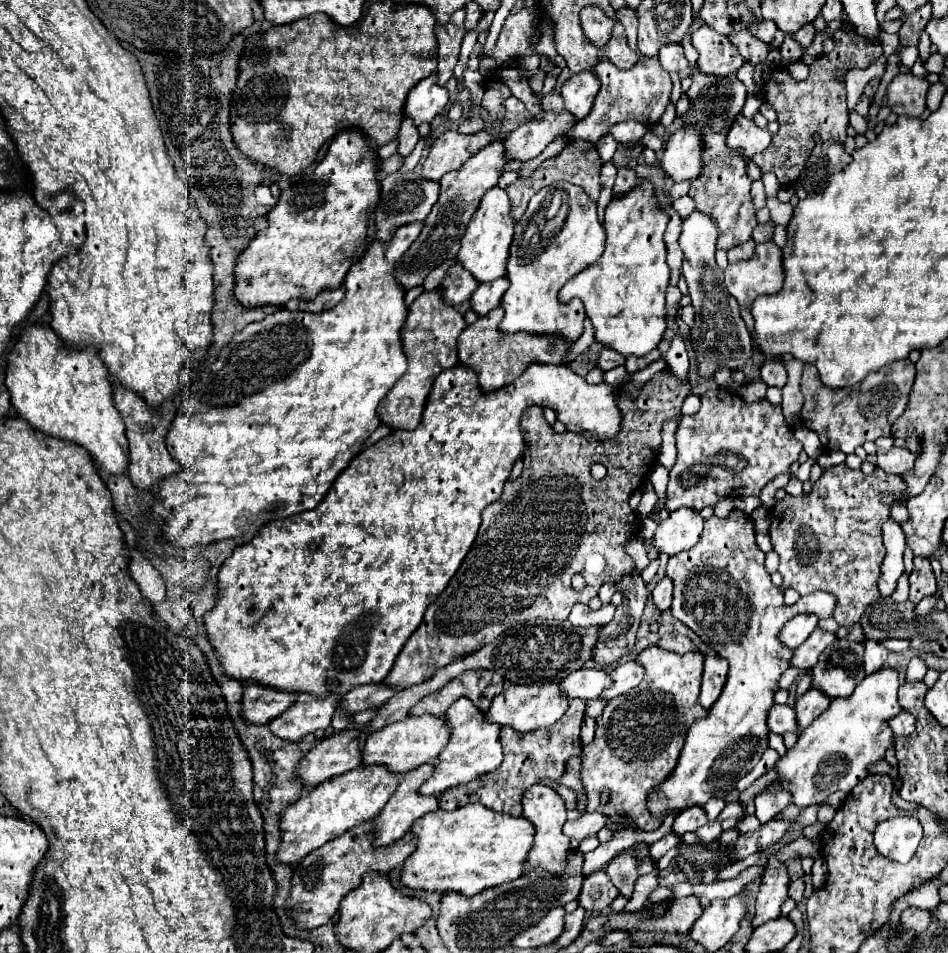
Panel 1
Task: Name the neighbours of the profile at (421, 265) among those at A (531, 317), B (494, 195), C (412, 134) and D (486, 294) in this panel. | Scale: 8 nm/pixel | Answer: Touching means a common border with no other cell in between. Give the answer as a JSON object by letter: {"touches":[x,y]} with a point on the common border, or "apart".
{"A":"apart","B":{"touches":[471,219]},"C":"apart","D":"apart"}

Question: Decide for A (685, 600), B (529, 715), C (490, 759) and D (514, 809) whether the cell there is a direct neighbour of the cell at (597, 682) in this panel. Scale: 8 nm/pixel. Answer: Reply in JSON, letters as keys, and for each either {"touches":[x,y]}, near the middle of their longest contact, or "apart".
{"A":"apart","B":{"touches":[562,691]},"C":"apart","D":{"touches":[577,698]}}

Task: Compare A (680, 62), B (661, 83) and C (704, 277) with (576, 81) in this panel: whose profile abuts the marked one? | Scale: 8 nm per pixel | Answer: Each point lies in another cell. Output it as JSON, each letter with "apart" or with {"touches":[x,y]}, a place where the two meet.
{"A":"apart","B":{"touches":[596,93]},"C":"apart"}

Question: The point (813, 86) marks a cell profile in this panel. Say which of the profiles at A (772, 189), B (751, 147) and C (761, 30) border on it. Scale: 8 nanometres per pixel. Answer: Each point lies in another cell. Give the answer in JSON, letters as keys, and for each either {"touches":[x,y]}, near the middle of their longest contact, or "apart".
{"A":{"touches":[774,174]},"B":{"touches":[764,149]},"C":"apart"}

